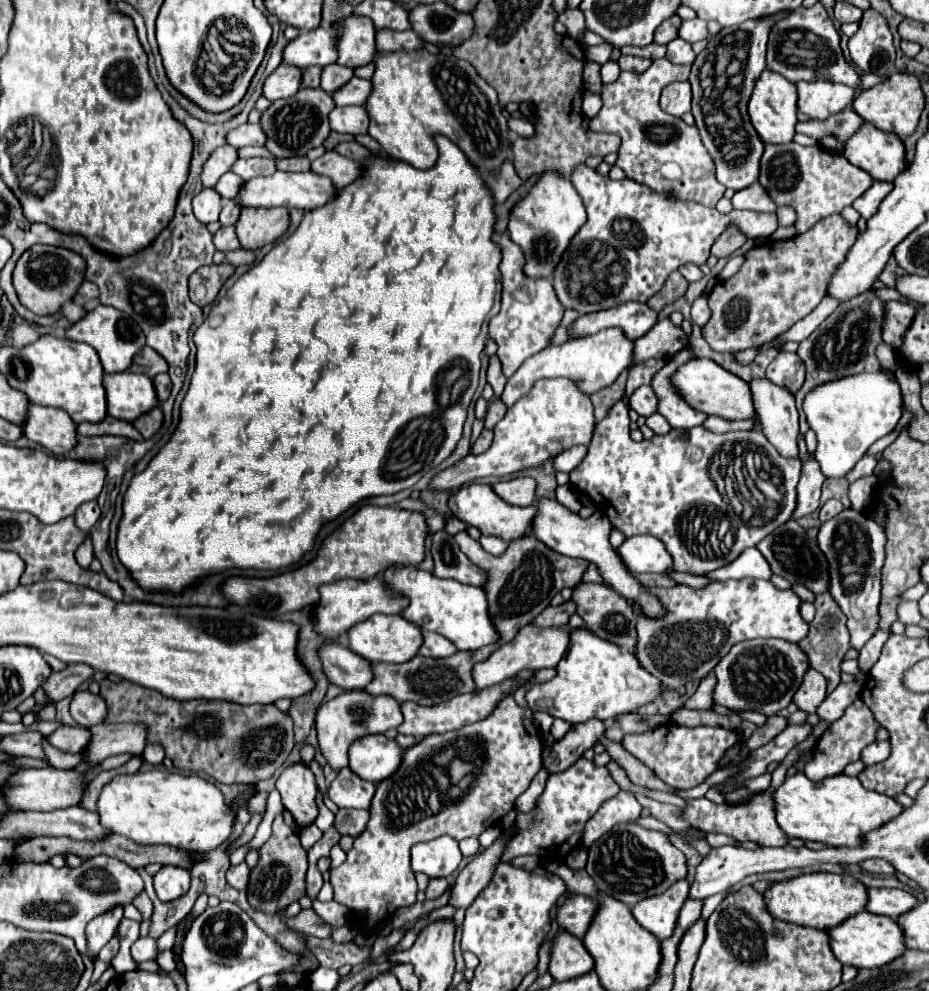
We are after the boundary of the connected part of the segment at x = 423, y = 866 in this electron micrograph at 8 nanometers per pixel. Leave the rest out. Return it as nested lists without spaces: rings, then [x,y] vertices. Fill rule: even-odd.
[[[440,836],[430,842],[420,842],[412,848],[412,870],[422,872],[428,878],[446,878],[450,876],[462,860],[458,842]]]

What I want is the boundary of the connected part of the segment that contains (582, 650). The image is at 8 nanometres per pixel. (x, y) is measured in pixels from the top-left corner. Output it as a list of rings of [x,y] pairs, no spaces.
[[[578,628],[570,634],[570,648],[558,664],[556,678],[544,684],[534,684],[528,690],[526,700],[532,710],[544,710],[554,718],[580,724],[592,718],[614,720],[616,716],[638,712],[640,706],[654,702],[660,694],[660,680],[644,670],[634,654],[596,638],[588,628]]]

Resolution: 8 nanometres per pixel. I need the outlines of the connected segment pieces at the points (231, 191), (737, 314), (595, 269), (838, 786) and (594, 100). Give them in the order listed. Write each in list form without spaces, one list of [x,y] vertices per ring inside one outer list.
[[[228,172],[228,174],[224,174],[224,178],[220,178],[220,182],[216,184],[216,192],[218,192],[222,198],[236,198],[242,186],[244,186],[244,180],[238,178],[234,172]]]
[[[832,214],[804,234],[790,240],[770,240],[748,250],[740,272],[730,280],[718,282],[708,298],[712,322],[702,328],[702,334],[710,348],[732,354],[756,348],[808,316],[826,296],[826,282],[856,240],[856,234],[856,226],[848,224],[840,214]]]
[[[580,164],[574,168],[572,184],[576,186],[576,190],[580,192],[584,200],[588,220],[570,240],[570,246],[566,248],[566,252],[562,254],[554,270],[554,290],[566,308],[578,310],[580,314],[608,310],[628,300],[646,302],[650,296],[654,296],[662,288],[668,274],[678,270],[682,264],[686,262],[692,262],[698,266],[704,264],[710,256],[712,242],[718,238],[720,230],[728,226],[728,222],[736,222],[736,226],[740,226],[740,230],[744,230],[748,238],[770,236],[778,228],[778,220],[774,212],[762,214],[752,210],[732,210],[730,214],[720,214],[714,208],[704,208],[696,202],[684,202],[668,194],[654,192],[648,186],[628,178],[612,180],[610,176],[602,176],[594,168],[588,168],[586,164]]]
[[[802,768],[796,776],[786,776],[782,786],[772,792],[772,800],[776,822],[788,838],[816,840],[828,846],[852,846],[860,842],[862,834],[896,818],[904,810],[890,796],[864,790],[858,778],[832,776],[822,782],[812,782],[804,778]]]
[[[586,92],[584,94],[584,114],[588,116],[588,118],[594,118],[598,112],[600,112],[600,108],[602,108],[602,98],[600,96],[596,96],[596,94],[590,94],[590,92]]]

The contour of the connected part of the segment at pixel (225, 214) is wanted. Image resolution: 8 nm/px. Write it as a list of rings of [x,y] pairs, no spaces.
[[[228,200],[220,212],[220,222],[222,226],[232,226],[238,222],[238,216],[240,216],[240,210],[242,206],[236,202],[236,200]]]

